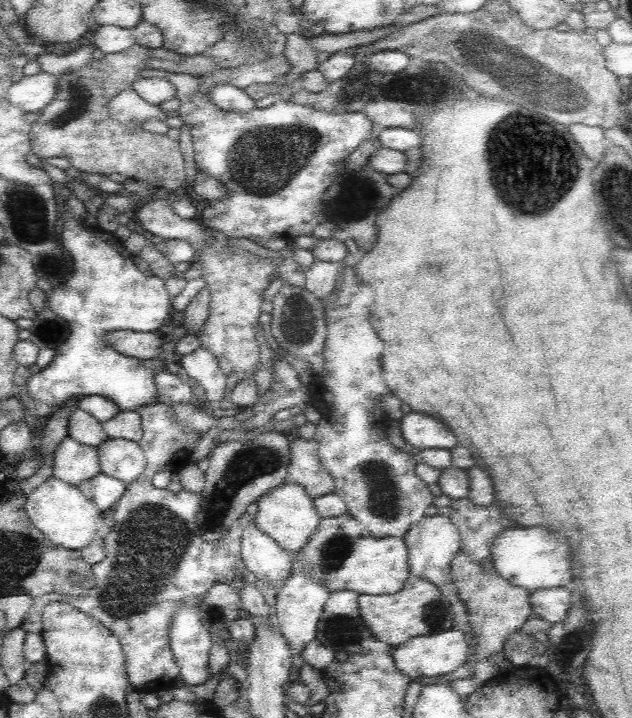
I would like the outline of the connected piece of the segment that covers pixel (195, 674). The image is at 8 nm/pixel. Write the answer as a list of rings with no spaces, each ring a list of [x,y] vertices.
[[[180,604],[172,616],[169,631],[170,648],[179,666],[179,677],[189,687],[205,683],[212,675],[208,667],[212,635],[202,624],[196,607]]]

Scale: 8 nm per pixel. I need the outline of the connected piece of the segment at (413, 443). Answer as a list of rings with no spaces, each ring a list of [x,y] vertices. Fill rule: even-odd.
[[[410,412],[402,418],[401,431],[410,448],[426,450],[427,448],[445,448],[450,450],[457,445],[454,434],[446,424],[438,422],[432,416]]]

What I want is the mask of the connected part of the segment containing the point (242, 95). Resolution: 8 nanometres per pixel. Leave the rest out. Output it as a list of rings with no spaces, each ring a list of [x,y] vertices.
[[[226,82],[220,84],[212,83],[210,90],[210,99],[212,102],[228,112],[235,112],[236,114],[244,114],[244,112],[250,112],[256,108],[256,101],[251,98],[244,89],[232,86]]]

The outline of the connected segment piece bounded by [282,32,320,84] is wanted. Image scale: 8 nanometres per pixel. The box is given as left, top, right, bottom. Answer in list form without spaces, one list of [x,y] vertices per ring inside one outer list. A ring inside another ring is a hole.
[[[293,32],[286,36],[286,45],[282,54],[290,61],[291,70],[283,80],[286,80],[286,84],[292,84],[292,80],[300,78],[302,72],[316,70],[320,62],[317,62],[318,52],[307,43],[306,37],[301,32]]]

